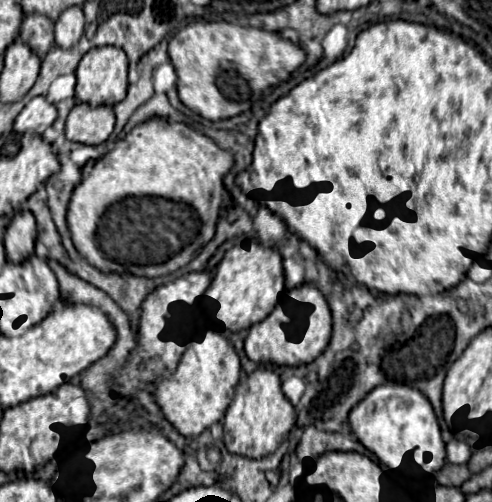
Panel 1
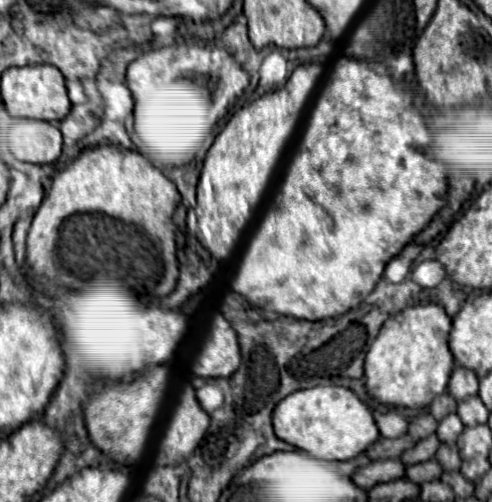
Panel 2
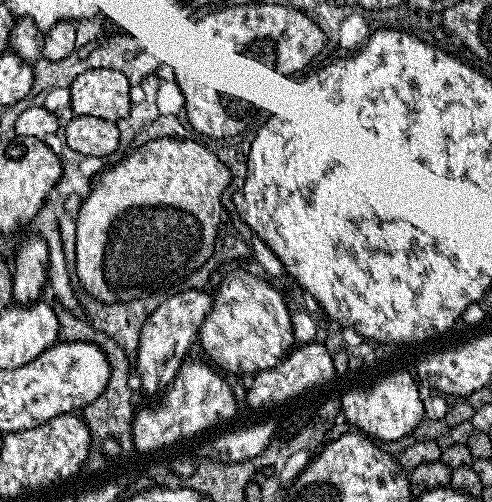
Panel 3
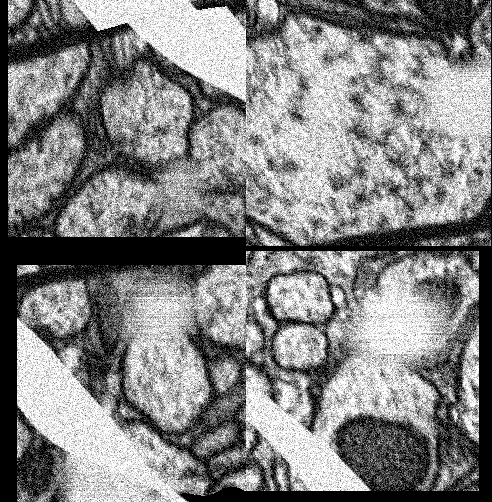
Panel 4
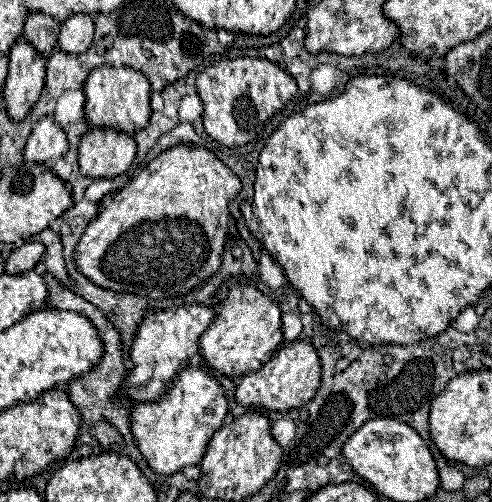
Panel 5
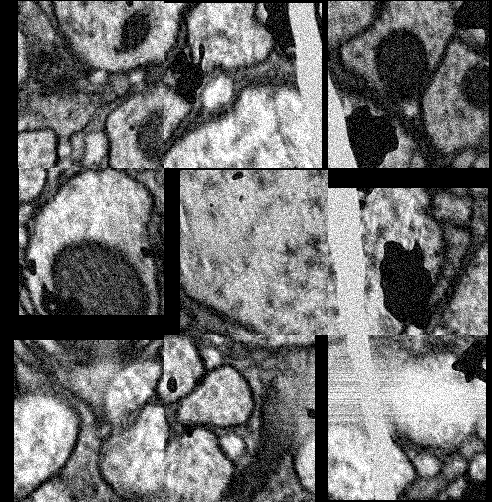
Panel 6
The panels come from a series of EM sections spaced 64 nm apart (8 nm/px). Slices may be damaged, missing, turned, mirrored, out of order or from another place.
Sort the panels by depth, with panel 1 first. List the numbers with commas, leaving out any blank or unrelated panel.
1, 5, 3, 6, 2, 4

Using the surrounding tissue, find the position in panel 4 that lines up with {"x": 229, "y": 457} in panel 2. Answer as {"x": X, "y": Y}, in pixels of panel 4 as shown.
{"x": 54, "y": 473}

